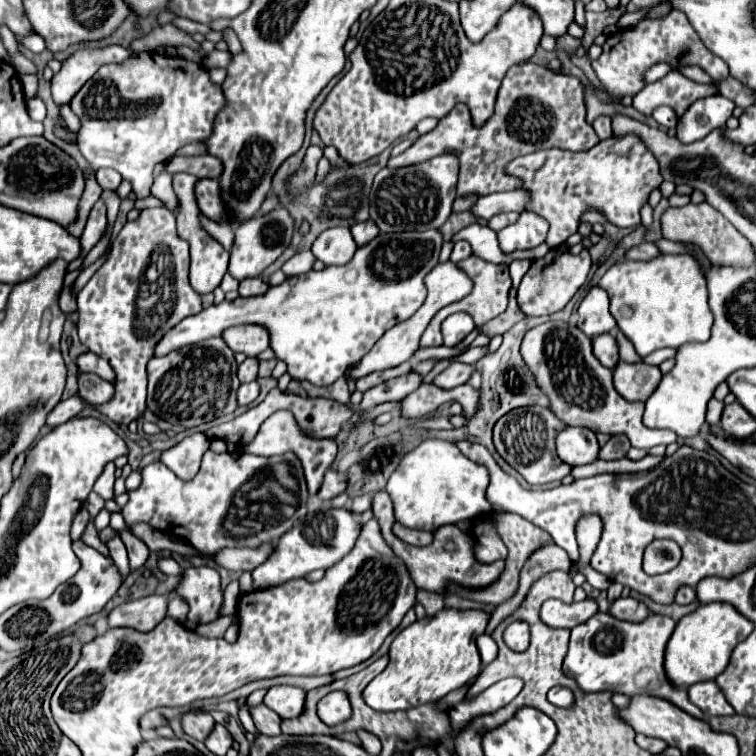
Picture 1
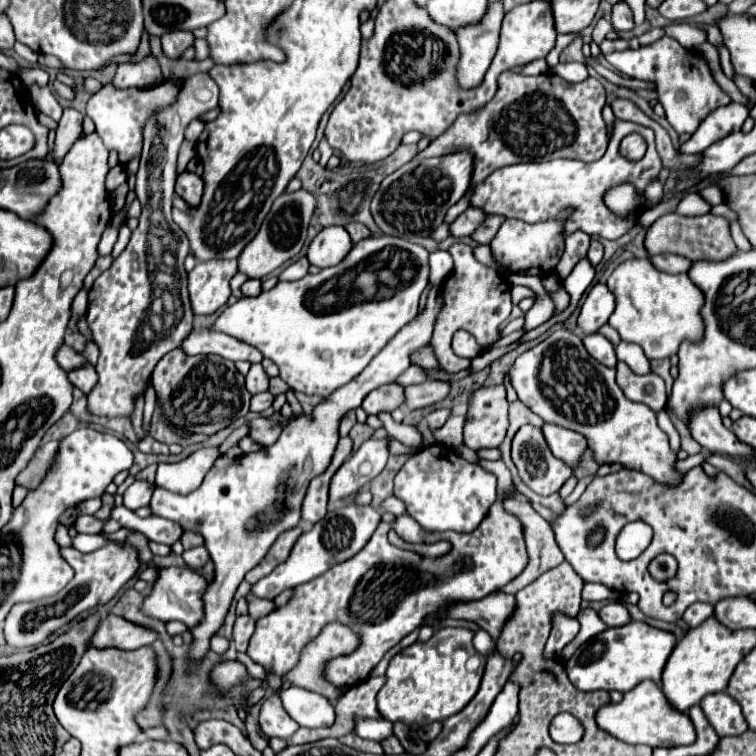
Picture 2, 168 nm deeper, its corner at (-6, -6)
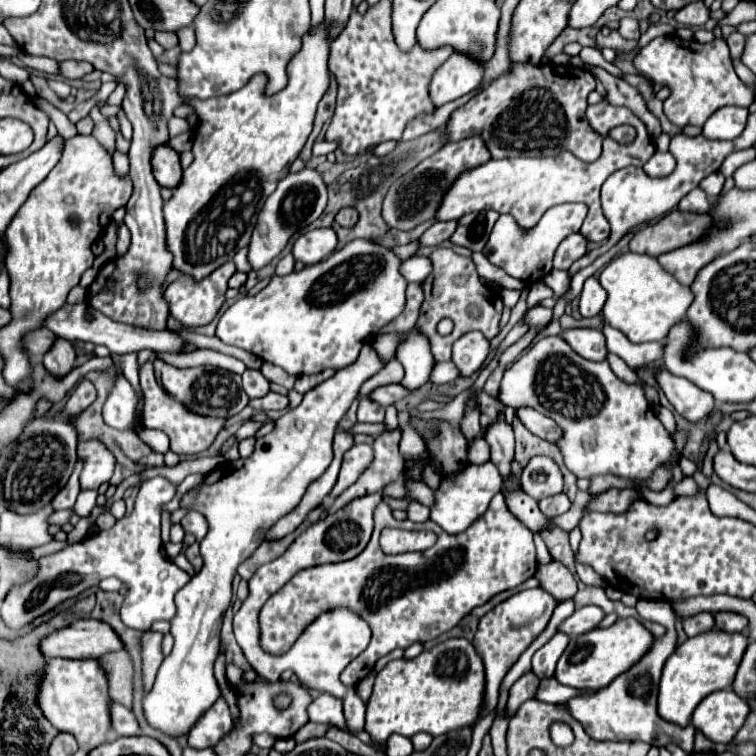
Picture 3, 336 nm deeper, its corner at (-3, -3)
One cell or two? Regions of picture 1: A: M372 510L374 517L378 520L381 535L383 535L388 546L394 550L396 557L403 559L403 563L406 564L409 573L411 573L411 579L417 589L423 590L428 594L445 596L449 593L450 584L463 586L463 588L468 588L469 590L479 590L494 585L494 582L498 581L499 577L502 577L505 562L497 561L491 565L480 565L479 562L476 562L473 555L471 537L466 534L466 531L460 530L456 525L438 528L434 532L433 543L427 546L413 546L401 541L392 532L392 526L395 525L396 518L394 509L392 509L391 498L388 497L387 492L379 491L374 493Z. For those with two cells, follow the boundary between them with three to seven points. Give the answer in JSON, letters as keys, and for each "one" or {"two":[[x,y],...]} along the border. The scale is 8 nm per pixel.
{"A":"one"}

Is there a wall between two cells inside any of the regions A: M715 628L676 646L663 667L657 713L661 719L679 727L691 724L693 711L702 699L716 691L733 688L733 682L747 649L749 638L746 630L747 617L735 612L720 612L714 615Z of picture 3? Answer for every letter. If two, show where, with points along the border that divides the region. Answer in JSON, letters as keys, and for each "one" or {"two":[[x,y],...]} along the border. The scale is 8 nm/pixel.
{"A":{"two":[[715,628],[717,627],[730,633],[745,632]]}}

